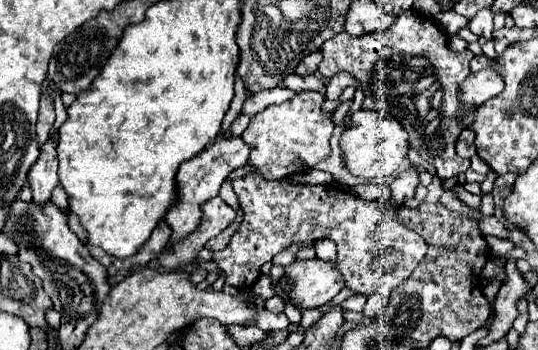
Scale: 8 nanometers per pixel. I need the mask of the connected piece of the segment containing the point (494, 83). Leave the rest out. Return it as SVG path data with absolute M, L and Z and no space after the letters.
M474 56L470 62L470 76L460 86L462 112L484 104L486 100L498 96L504 90L504 78L496 70L496 60L482 56Z

